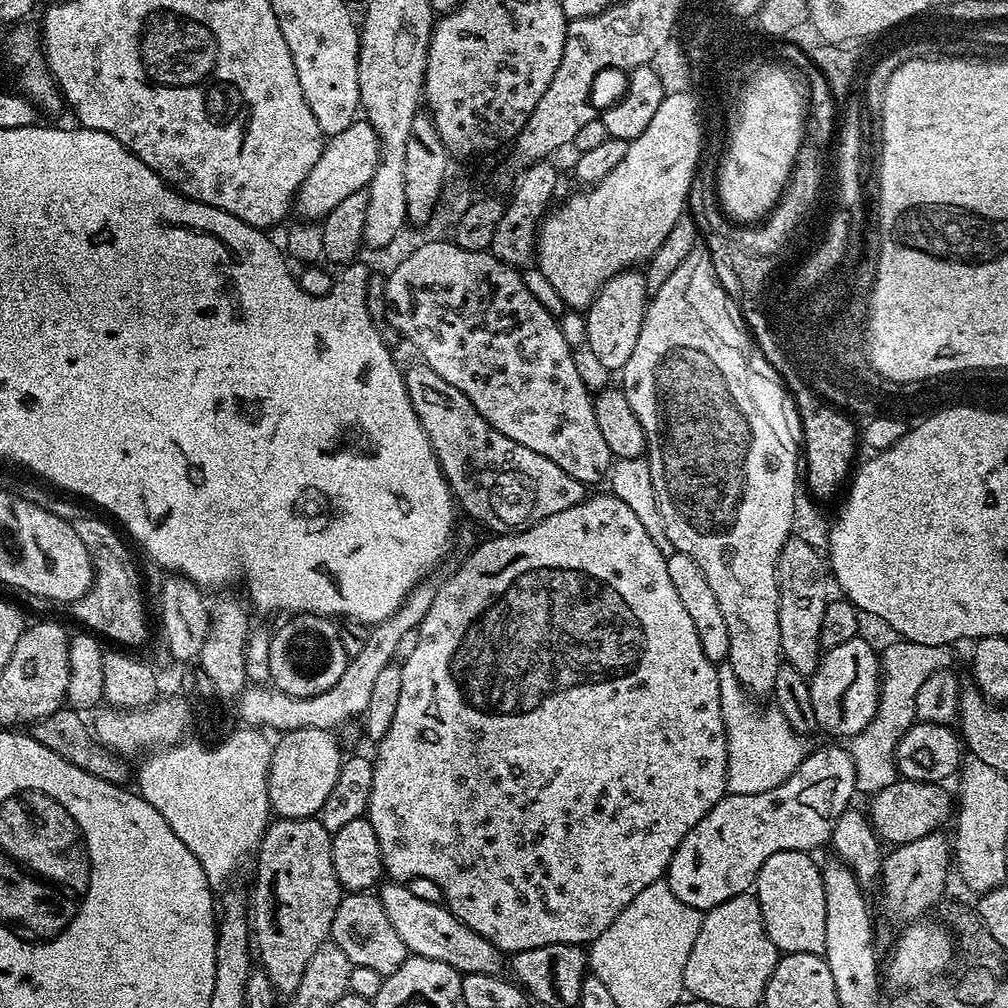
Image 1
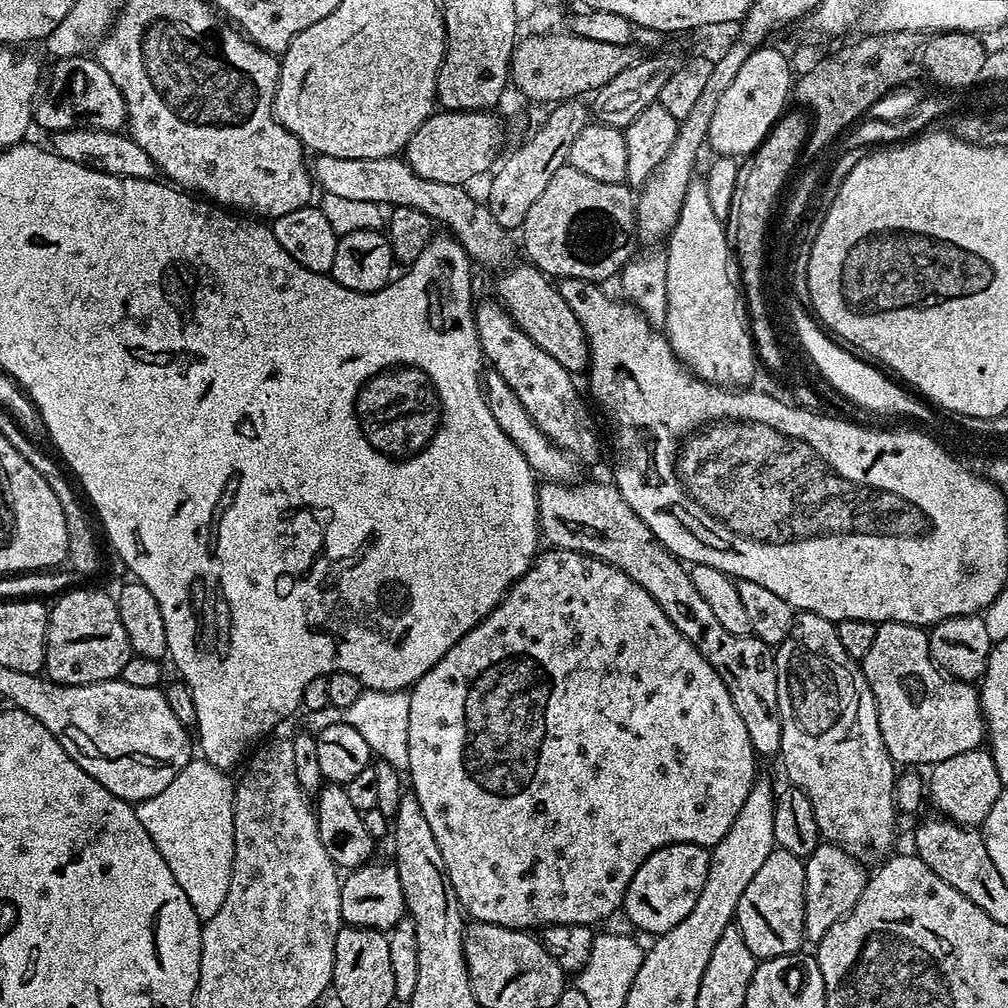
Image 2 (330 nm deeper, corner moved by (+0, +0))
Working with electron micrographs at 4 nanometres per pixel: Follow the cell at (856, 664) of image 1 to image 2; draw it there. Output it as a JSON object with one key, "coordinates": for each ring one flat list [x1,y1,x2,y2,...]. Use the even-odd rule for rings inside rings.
{"coordinates":[[883,621,874,642,862,661,864,677,874,694,882,742,890,758,900,766,931,766,954,754,981,747,986,740,984,713,980,710,979,691,971,683,954,680,940,671,930,658,928,632,923,627,902,622]]}

